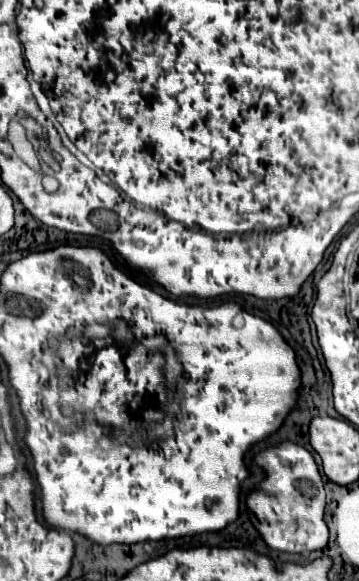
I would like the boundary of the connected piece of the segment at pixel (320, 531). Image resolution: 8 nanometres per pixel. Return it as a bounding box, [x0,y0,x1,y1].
[246,442,328,552]

